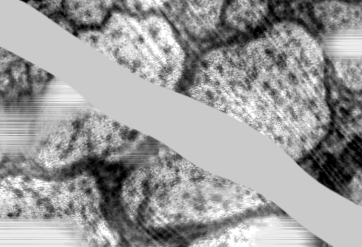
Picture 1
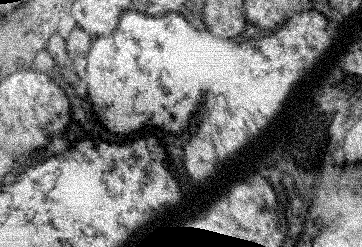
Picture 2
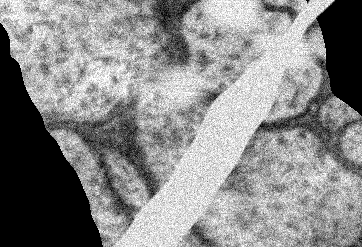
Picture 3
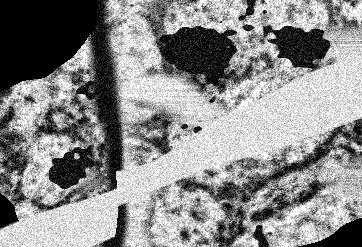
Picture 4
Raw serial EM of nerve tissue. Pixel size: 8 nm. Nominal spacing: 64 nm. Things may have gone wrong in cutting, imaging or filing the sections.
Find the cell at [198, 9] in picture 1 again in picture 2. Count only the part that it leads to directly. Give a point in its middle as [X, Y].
[225, 12]

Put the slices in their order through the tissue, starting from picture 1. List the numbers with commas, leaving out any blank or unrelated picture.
1, 2, 3, 4

